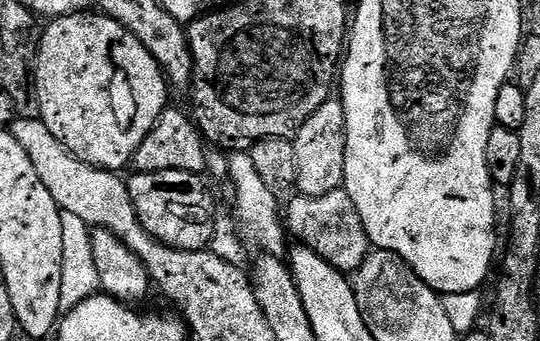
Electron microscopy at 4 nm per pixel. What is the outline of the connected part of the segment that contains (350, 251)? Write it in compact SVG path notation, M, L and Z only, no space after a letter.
M343 189L332 191L323 197L307 197L298 194L297 199L289 203L287 211L287 231L297 238L298 244L312 249L334 267L336 271L356 273L363 261L371 253L369 234L365 232L363 221L359 217L359 209L355 209L355 201Z

